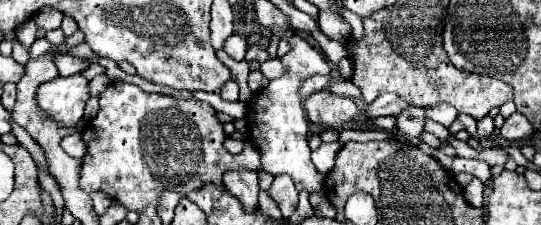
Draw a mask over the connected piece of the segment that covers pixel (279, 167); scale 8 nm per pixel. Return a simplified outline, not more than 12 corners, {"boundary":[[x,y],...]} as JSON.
{"boundary":[[303,37],[281,57],[289,73],[247,105],[263,169],[321,193],[299,87],[331,71]]}

